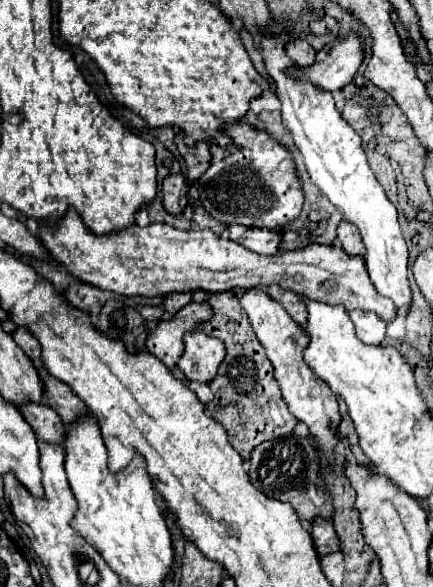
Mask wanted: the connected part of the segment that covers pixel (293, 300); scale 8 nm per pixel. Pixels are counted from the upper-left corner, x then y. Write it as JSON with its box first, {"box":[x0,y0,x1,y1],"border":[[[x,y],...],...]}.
{"box":[269,284,307,326],"border":[[[271,284],[269,286],[269,296],[273,296],[273,300],[277,300],[279,304],[283,304],[283,308],[289,312],[289,316],[297,324],[301,324],[301,326],[307,324],[307,308],[303,304],[303,296],[301,294],[291,292],[291,290],[283,290],[283,288]]]}

